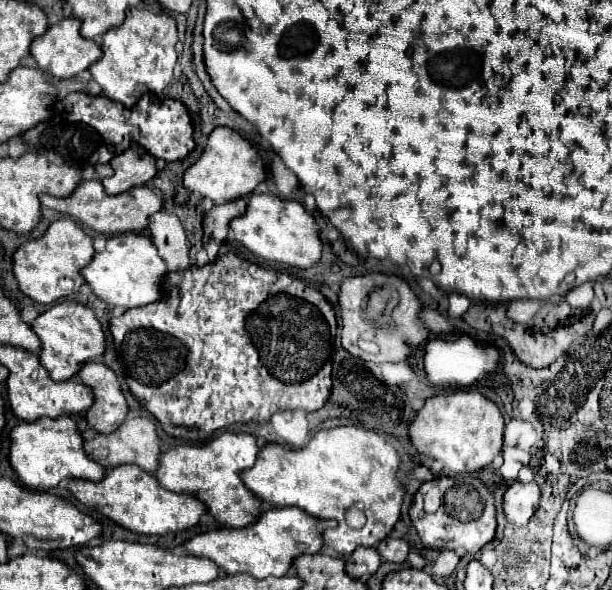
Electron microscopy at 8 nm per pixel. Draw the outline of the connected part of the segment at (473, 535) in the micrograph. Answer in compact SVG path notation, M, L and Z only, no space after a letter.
M426 483L420 487L420 491L414 495L414 501L410 505L410 519L422 539L422 543L430 549L452 549L452 551L458 551L458 549L464 549L468 553L478 553L488 541L492 541L494 533L496 533L496 513L494 513L494 499L492 495L484 489L480 495L484 499L484 509L482 509L482 515L474 521L468 521L468 523L462 523L454 517L450 517L446 511L444 511L444 503L436 509L436 511L428 511L426 509L426 489L424 487L430 487L432 483Z

